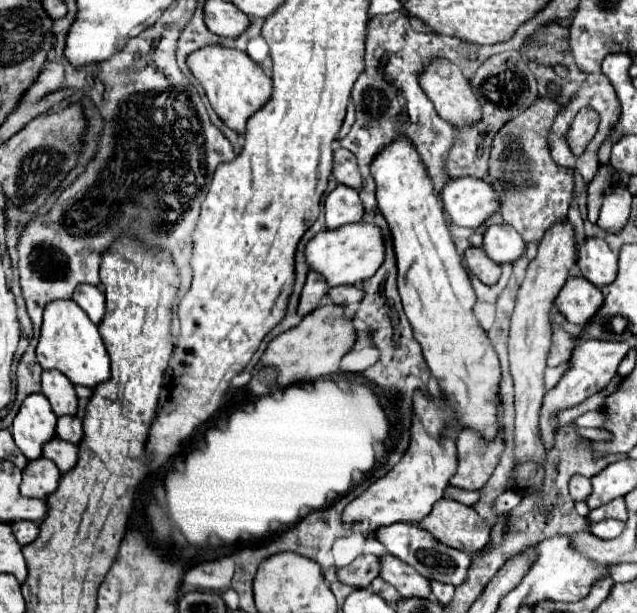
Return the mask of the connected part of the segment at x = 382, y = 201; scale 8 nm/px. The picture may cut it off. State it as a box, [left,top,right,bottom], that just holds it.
[371,136,499,440]

